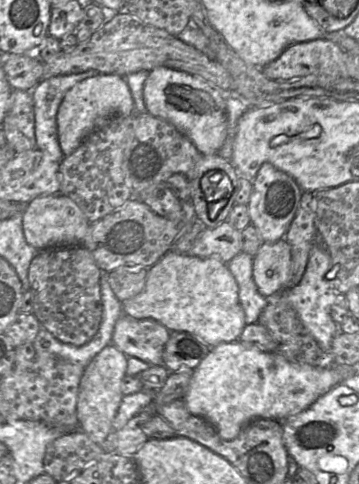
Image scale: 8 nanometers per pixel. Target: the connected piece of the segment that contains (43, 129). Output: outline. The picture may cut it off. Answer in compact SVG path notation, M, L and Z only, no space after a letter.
M89 70L77 74L53 76L40 82L31 91L34 106L36 148L51 160L64 158L58 140L57 112L65 94L78 82L98 74Z

